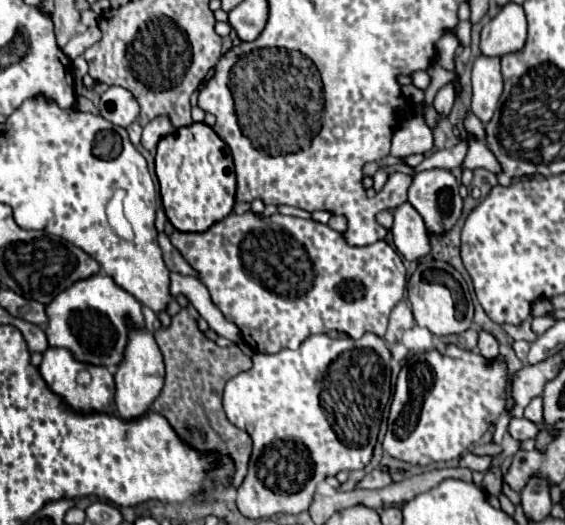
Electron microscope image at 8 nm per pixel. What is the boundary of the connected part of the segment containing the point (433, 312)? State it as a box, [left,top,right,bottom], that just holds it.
[409,279,471,335]

